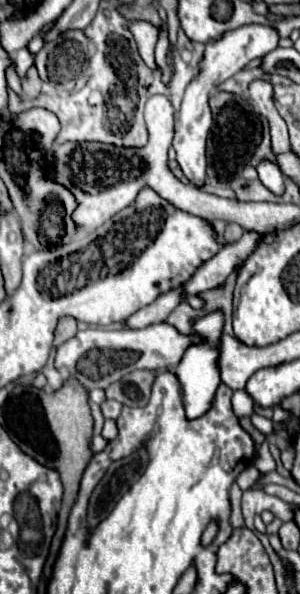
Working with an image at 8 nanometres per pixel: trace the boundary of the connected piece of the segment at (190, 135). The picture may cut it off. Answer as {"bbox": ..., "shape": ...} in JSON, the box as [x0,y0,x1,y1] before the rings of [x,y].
{"bbox":[172,24,280,186],"shape":[[[246,24],[236,30],[228,30],[220,38],[206,44],[206,52],[200,62],[200,74],[194,82],[188,84],[186,94],[182,98],[182,106],[180,106],[178,122],[176,122],[176,134],[172,140],[172,146],[176,150],[176,160],[184,176],[190,178],[196,186],[202,186],[206,178],[206,138],[212,126],[212,114],[208,108],[210,94],[220,82],[234,76],[242,68],[246,68],[254,58],[260,58],[272,52],[278,46],[278,40],[280,36],[276,34],[276,28],[264,26],[264,24]]]}

